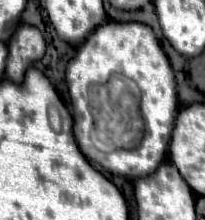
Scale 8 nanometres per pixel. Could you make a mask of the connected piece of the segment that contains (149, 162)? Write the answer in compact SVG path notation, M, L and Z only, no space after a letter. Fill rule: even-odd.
M106 22L100 30L92 30L88 38L78 46L76 56L66 66L66 84L70 90L70 100L74 106L74 136L80 144L82 154L100 164L102 168L110 170L112 174L120 174L126 178L140 178L152 174L160 162L168 156L168 144L174 128L174 118L178 112L178 98L176 98L176 82L174 72L164 54L162 46L158 44L150 26L142 22ZM112 74L124 74L132 78L140 92L142 92L142 114L144 114L144 138L142 146L136 150L114 150L112 154L100 154L96 146L92 146L92 114L88 110L88 88L90 84L106 82Z

